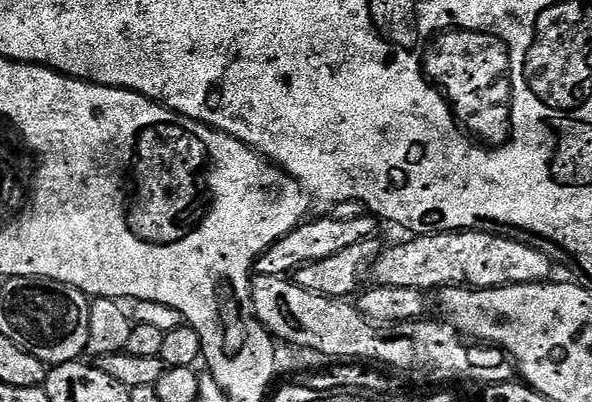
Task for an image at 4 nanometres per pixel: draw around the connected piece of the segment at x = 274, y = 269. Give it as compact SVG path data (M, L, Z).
M371 216L368 217L320 217L317 221L309 220L294 231L290 231L282 239L275 241L256 260L255 272L261 277L292 275L306 263L312 263L330 255L338 255L338 251L346 251L346 247L354 247L359 241L369 240L375 234L372 232L375 231L377 222Z

